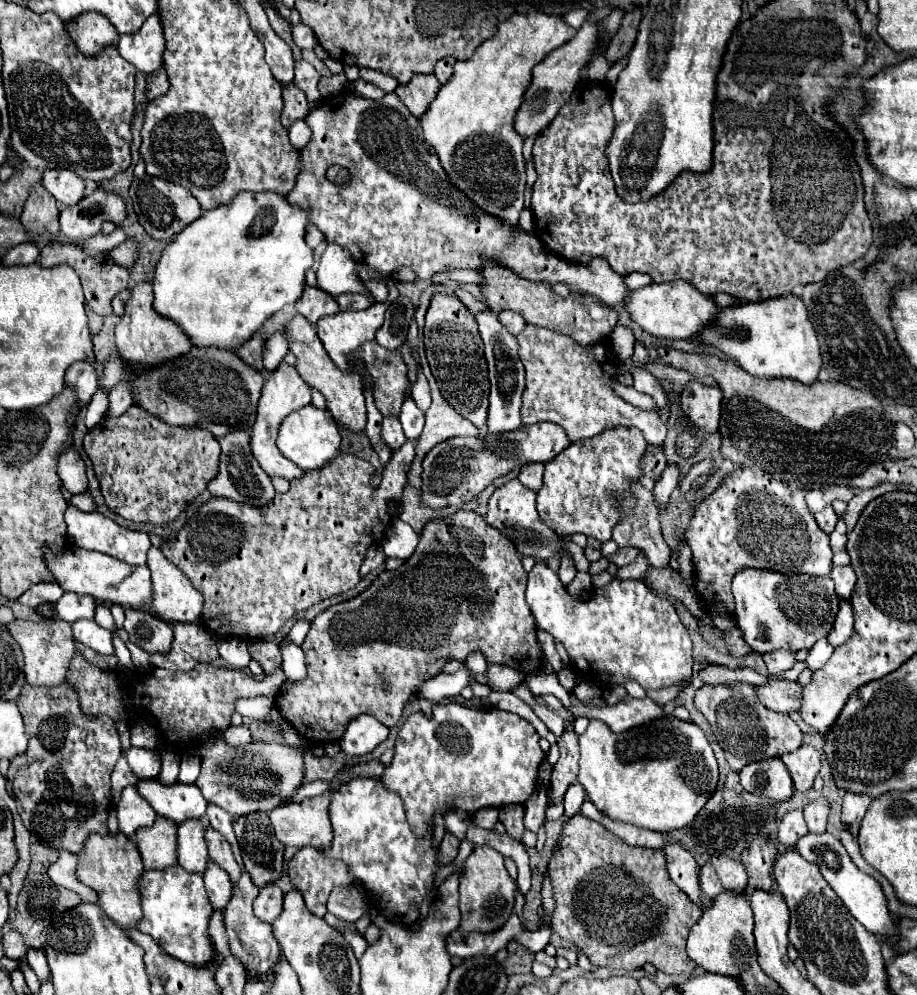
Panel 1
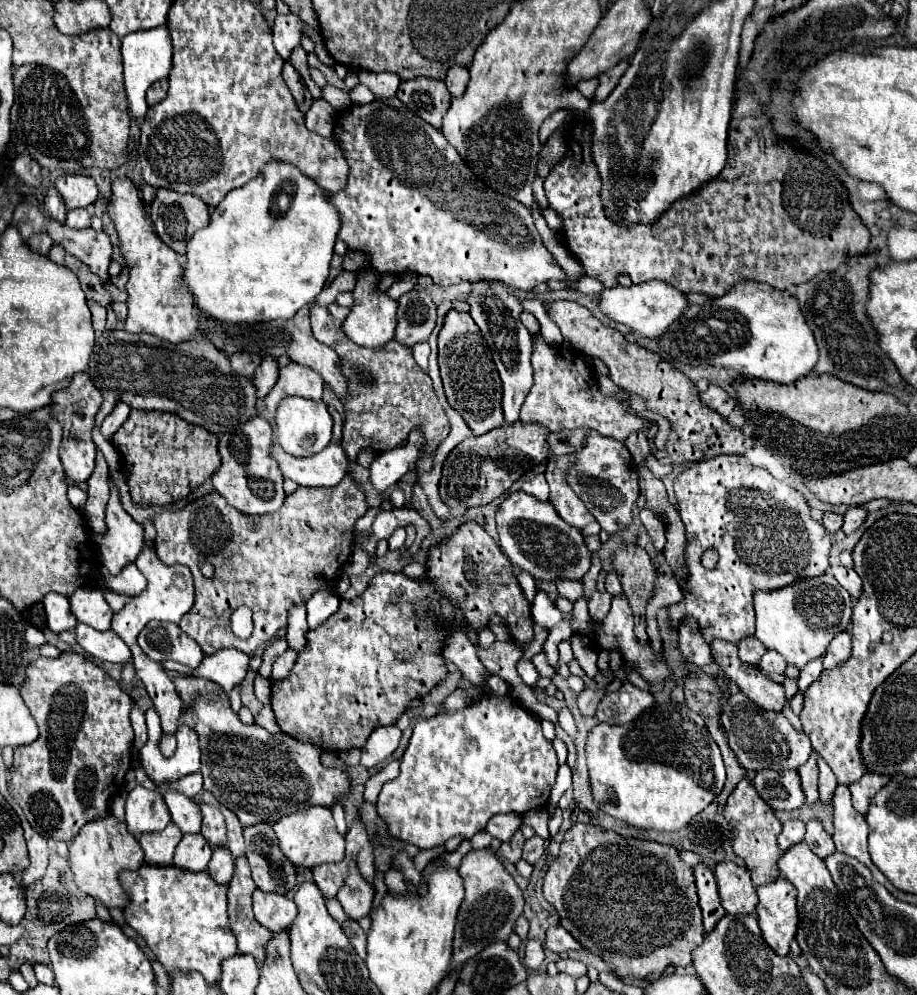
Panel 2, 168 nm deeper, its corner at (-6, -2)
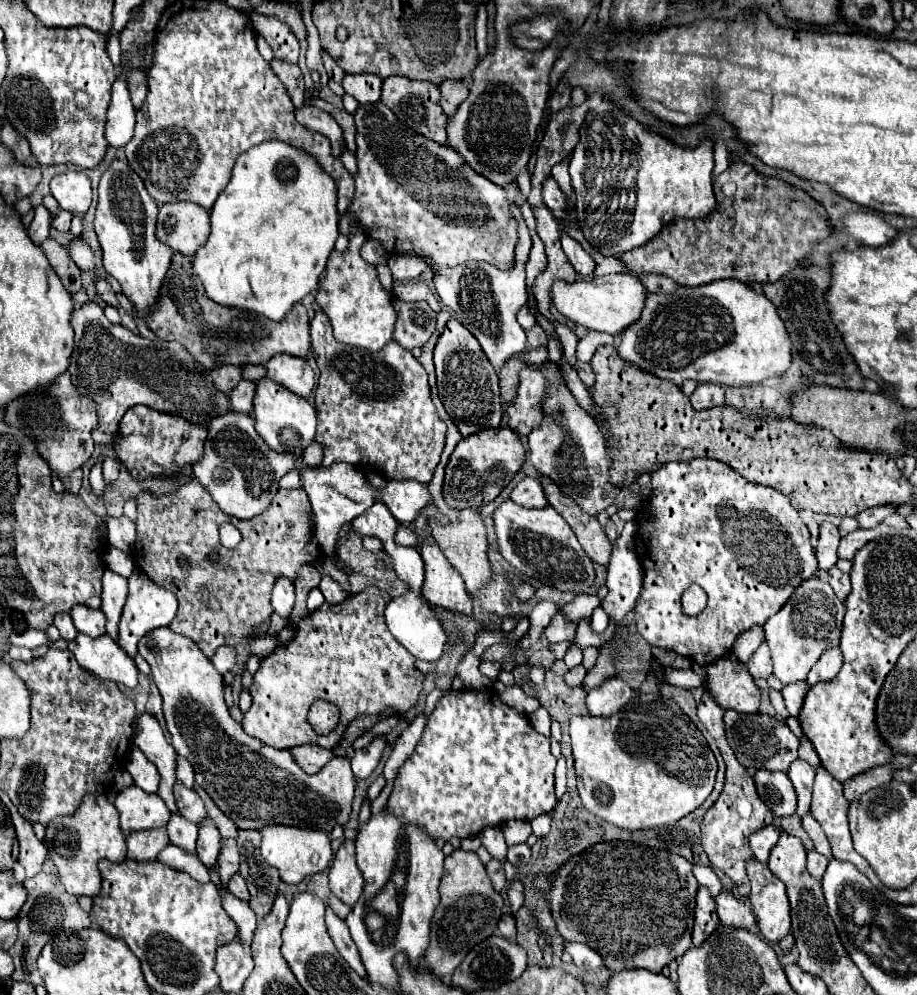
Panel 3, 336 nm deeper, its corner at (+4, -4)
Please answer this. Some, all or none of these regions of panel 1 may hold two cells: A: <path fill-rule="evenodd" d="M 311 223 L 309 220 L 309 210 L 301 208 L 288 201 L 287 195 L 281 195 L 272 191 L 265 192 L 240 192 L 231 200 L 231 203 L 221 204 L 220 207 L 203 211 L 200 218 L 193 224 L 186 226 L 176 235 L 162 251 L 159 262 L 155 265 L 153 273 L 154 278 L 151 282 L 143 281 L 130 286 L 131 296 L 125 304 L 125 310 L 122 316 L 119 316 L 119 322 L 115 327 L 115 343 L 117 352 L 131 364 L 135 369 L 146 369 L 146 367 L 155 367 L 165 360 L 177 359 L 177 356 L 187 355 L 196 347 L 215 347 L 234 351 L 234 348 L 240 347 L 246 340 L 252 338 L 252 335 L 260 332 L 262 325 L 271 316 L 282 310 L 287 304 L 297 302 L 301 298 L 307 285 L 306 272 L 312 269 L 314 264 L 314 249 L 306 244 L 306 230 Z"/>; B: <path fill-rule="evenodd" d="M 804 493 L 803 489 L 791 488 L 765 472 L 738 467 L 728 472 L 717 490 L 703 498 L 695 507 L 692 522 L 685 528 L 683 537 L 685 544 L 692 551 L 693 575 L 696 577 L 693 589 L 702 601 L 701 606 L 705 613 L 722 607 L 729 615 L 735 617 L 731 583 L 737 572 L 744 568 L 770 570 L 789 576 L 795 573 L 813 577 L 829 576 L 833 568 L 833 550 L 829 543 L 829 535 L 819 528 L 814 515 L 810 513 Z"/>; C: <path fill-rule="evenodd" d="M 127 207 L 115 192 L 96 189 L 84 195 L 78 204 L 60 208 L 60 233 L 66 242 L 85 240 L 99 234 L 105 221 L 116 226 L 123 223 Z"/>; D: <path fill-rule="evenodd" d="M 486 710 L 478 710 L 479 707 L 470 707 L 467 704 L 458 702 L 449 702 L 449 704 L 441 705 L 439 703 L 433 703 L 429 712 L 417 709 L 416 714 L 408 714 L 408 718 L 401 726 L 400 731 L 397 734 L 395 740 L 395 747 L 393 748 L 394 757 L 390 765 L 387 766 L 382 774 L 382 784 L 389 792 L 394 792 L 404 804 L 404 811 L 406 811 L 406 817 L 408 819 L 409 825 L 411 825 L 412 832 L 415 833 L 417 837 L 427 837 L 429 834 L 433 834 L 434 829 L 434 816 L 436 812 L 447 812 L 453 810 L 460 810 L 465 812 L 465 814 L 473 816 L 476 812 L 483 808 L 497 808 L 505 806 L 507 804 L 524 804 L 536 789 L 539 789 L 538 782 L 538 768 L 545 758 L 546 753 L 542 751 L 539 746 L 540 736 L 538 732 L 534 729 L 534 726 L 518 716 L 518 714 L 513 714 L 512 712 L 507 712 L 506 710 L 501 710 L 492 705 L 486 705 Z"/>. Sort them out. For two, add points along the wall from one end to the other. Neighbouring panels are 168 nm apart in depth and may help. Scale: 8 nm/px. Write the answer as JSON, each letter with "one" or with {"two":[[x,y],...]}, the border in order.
{"A":{"two":[[152,281],[152,306],[161,315],[177,323],[192,344]]},"B":"one","C":"one","D":"one"}

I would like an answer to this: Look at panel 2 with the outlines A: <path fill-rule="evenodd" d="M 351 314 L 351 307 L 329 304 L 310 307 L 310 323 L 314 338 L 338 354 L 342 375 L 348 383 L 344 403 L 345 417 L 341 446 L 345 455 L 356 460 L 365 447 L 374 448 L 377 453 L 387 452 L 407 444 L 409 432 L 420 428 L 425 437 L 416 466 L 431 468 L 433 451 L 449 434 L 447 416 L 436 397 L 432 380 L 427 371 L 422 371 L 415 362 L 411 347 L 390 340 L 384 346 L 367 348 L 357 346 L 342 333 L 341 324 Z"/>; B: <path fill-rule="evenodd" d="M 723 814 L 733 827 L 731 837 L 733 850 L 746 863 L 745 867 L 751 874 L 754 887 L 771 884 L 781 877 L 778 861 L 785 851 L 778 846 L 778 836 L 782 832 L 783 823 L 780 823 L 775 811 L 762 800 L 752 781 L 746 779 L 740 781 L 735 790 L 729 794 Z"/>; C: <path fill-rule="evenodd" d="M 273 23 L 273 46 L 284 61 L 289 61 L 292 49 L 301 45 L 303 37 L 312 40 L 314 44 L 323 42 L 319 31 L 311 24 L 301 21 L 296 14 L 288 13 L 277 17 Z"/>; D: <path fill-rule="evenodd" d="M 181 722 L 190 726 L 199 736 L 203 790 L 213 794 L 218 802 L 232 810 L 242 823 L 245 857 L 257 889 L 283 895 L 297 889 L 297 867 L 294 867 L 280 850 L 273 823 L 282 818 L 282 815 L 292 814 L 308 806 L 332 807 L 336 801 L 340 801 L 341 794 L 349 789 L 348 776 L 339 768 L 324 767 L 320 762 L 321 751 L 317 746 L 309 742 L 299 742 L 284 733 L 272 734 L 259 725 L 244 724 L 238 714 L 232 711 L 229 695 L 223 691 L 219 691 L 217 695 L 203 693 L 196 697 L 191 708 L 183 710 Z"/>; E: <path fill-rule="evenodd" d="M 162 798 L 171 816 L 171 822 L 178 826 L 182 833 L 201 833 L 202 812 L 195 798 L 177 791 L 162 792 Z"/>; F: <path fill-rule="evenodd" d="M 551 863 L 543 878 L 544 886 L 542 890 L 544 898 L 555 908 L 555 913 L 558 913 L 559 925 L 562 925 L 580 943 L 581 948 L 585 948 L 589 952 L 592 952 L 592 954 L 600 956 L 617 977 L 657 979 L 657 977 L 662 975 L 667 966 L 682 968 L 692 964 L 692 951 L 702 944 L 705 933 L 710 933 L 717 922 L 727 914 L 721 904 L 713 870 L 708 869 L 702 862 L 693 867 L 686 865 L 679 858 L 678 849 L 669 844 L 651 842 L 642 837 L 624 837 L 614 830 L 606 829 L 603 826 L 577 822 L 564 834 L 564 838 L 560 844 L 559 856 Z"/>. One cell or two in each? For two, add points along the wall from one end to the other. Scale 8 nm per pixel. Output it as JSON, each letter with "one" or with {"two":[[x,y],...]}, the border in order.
{"A":"one","B":"one","C":"one","D":{"two":[[272,823],[264,821],[243,827]]},"E":"one","F":{"two":[[693,867],[694,889],[698,898],[703,930],[705,932]]}}

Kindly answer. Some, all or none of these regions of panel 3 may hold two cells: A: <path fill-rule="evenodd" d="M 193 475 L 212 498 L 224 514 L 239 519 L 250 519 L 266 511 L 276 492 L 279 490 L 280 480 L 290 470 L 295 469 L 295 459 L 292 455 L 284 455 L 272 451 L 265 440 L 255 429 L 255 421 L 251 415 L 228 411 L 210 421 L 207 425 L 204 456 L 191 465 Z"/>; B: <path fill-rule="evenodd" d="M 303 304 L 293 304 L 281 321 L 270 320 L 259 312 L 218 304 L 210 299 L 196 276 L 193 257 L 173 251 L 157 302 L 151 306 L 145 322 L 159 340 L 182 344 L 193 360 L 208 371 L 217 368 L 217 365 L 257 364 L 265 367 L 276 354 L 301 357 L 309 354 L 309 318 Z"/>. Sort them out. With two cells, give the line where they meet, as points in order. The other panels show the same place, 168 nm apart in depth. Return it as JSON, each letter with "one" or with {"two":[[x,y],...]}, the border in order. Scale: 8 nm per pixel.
{"A":"one","B":"one"}

